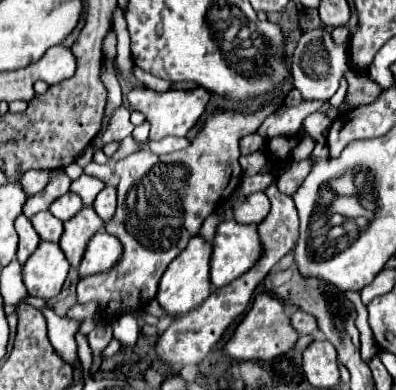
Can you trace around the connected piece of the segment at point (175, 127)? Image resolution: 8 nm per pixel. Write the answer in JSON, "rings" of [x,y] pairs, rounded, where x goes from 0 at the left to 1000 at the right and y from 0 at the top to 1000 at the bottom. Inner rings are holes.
{"rings":[[[359,221],[359,226],[333,226],[323,236],[328,282],[364,287],[369,308],[379,308],[379,323],[384,323],[379,359],[404,359],[414,349],[470,349],[475,333],[510,297],[525,256],[530,256],[530,241],[510,221],[495,221],[480,231],[424,231],[424,236],[389,236],[389,231]]]}

